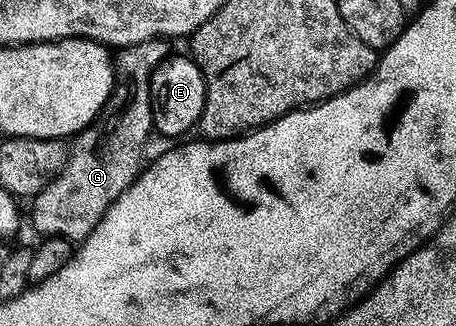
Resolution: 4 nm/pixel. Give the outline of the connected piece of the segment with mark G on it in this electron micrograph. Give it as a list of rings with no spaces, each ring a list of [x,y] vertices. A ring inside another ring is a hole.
[[[158,39],[116,50],[113,90],[105,105],[97,118],[72,138],[69,157],[61,172],[32,198],[33,210],[27,217],[33,220],[41,237],[62,237],[74,243],[84,241],[99,219],[103,219],[111,203],[136,181],[146,160],[145,144],[149,141],[149,132],[152,134],[155,129],[153,106],[149,103],[149,77],[170,56],[169,45],[168,40]]]

